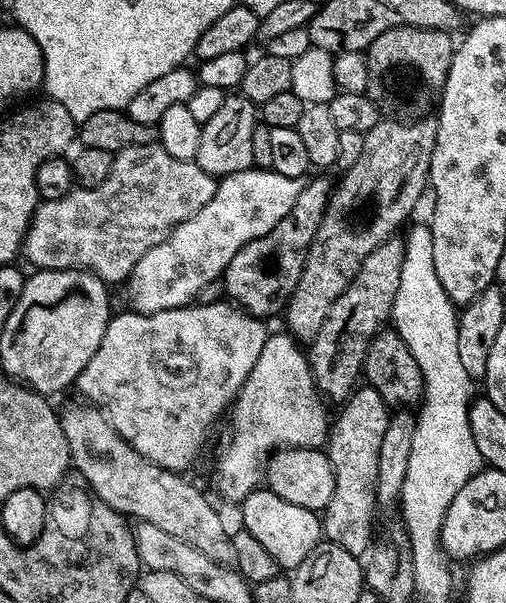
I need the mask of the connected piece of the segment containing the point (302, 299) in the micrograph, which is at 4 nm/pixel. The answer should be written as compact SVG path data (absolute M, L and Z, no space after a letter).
M432 114L411 122L382 118L370 131L364 133L362 154L358 162L354 162L354 166L350 166L350 170L339 177L341 180L335 181L328 205L322 214L322 222L318 226L318 234L314 234L314 242L308 247L302 278L298 278L298 286L286 305L286 328L296 341L310 342L316 337L318 330L322 330L322 322L326 322L326 314L330 314L330 306L334 306L342 290L350 286L358 266L366 262L373 250L378 250L378 246L401 231L400 223L415 210L424 188L426 192L429 187L428 171L437 138L436 116Z

